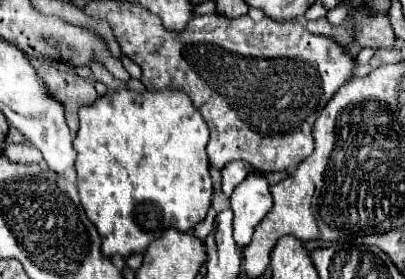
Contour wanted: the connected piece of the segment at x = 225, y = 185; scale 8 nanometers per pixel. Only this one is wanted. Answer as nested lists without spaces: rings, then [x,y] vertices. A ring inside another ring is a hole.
[[[235,160],[231,164],[227,164],[223,170],[221,170],[221,176],[223,176],[223,182],[221,182],[221,188],[223,188],[223,194],[225,196],[231,196],[231,192],[235,190],[235,186],[239,182],[243,182],[255,168],[243,160]]]

